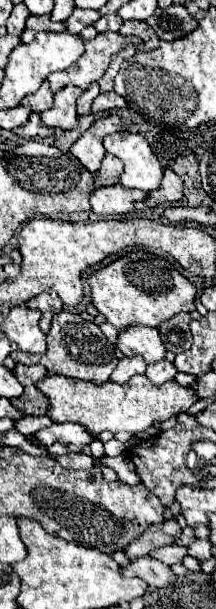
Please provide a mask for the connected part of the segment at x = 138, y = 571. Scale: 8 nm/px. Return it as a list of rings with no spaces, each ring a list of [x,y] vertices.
[[[151,557],[131,559],[129,565],[121,565],[121,575],[139,577],[151,587],[167,587],[175,583],[175,575],[171,573],[171,569],[163,563],[157,563],[157,559]]]

